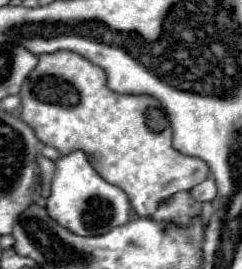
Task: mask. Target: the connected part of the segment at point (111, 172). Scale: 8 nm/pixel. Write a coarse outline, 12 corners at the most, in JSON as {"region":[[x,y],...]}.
{"region":[[69,50],[21,88],[35,136],[129,196],[137,216],[209,166],[153,130],[159,102],[107,88]]}

